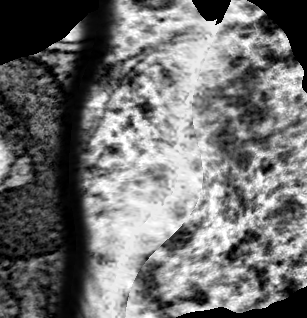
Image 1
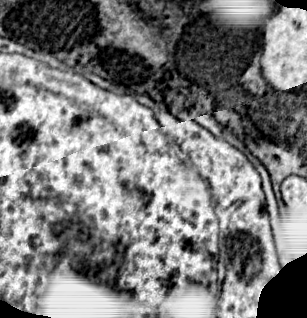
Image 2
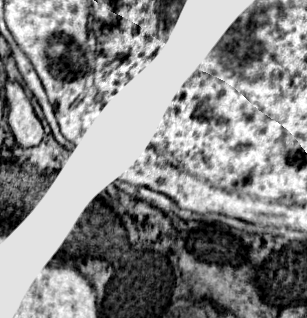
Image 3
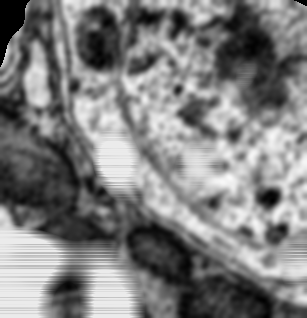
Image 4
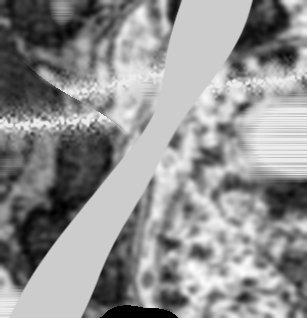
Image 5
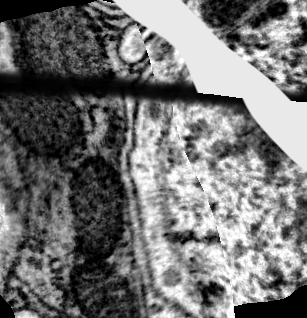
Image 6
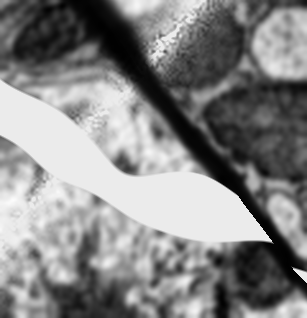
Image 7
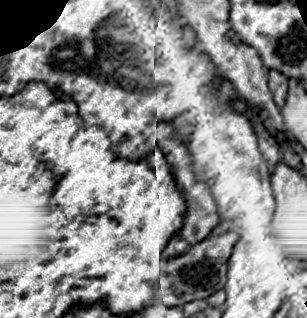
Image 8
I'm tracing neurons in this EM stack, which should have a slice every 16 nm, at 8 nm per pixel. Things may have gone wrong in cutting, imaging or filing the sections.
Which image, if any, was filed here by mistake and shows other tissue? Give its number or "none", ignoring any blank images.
8

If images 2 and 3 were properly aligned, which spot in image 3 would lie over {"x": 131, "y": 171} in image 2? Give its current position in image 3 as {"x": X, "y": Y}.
{"x": 214, "y": 132}

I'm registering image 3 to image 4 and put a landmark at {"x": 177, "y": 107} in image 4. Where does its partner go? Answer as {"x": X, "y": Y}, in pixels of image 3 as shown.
{"x": 187, "y": 111}

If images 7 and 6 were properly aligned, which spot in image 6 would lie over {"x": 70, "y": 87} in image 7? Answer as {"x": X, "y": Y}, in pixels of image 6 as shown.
{"x": 153, "y": 253}

